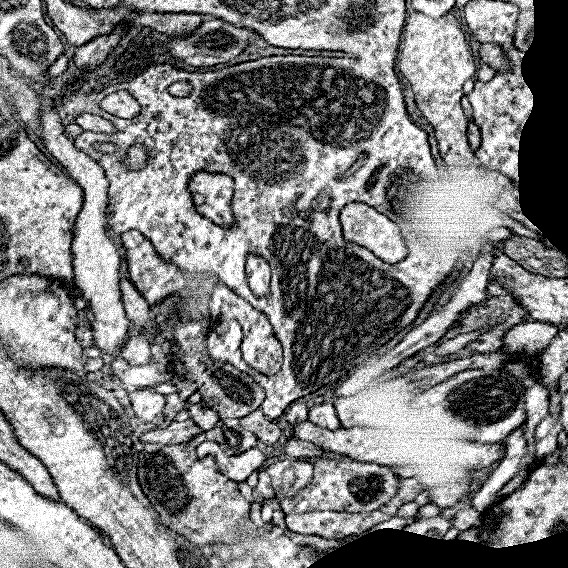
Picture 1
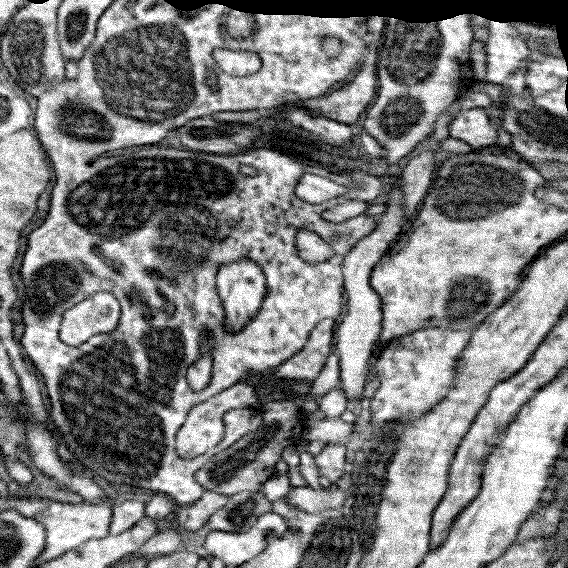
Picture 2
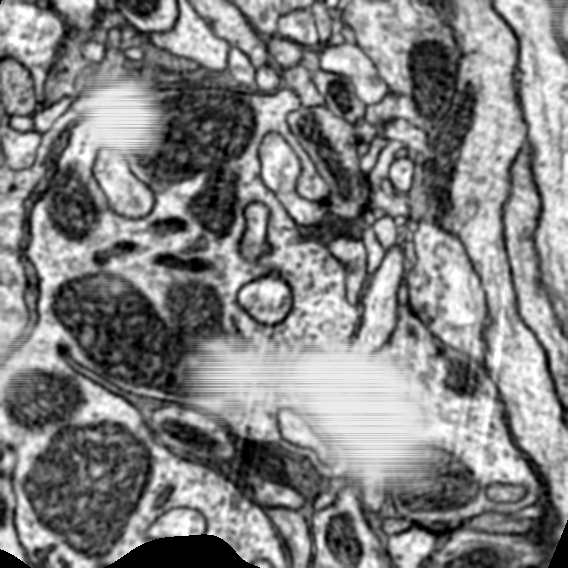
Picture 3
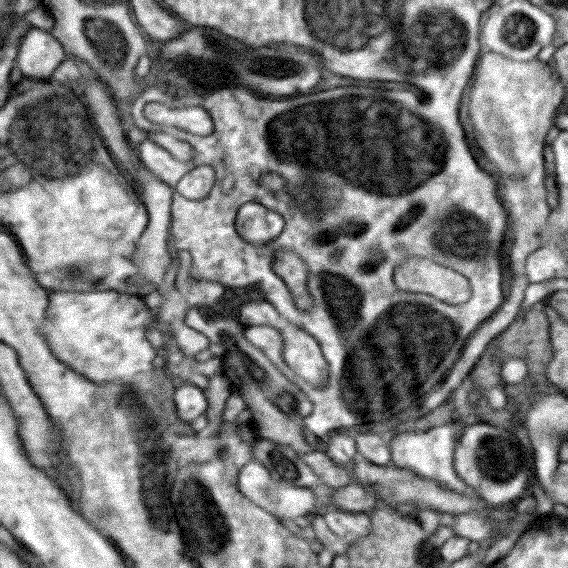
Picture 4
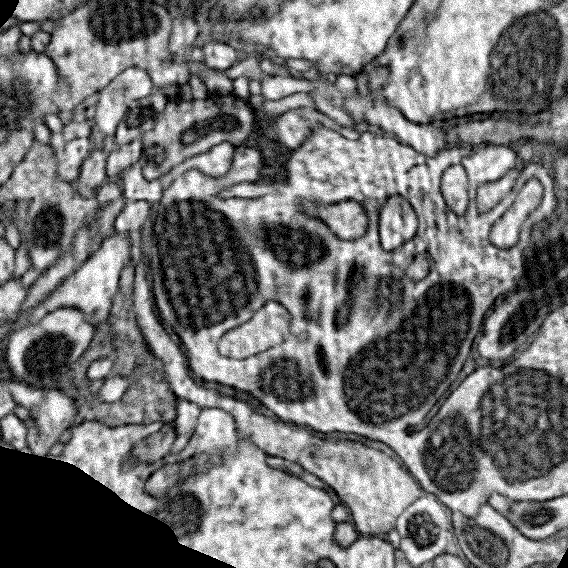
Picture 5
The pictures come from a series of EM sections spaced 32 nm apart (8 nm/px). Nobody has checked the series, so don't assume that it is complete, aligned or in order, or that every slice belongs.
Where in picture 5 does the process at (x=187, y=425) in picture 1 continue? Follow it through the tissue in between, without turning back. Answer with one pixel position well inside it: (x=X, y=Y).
(x=183, y=31)

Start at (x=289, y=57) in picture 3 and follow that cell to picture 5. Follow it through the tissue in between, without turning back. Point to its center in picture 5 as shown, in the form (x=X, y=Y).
(x=93, y=170)

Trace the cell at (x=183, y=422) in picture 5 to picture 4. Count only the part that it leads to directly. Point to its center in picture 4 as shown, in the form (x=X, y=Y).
(x=536, y=292)

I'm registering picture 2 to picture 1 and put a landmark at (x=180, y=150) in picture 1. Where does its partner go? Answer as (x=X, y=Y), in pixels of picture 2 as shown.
(x=263, y=236)

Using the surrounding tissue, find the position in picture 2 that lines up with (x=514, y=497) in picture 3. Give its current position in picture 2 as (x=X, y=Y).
(x=563, y=194)

